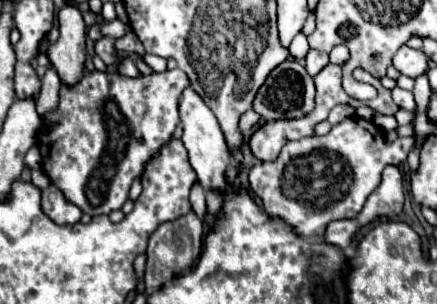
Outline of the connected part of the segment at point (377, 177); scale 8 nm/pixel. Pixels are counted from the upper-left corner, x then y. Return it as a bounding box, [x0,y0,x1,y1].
[249,117,415,239]

